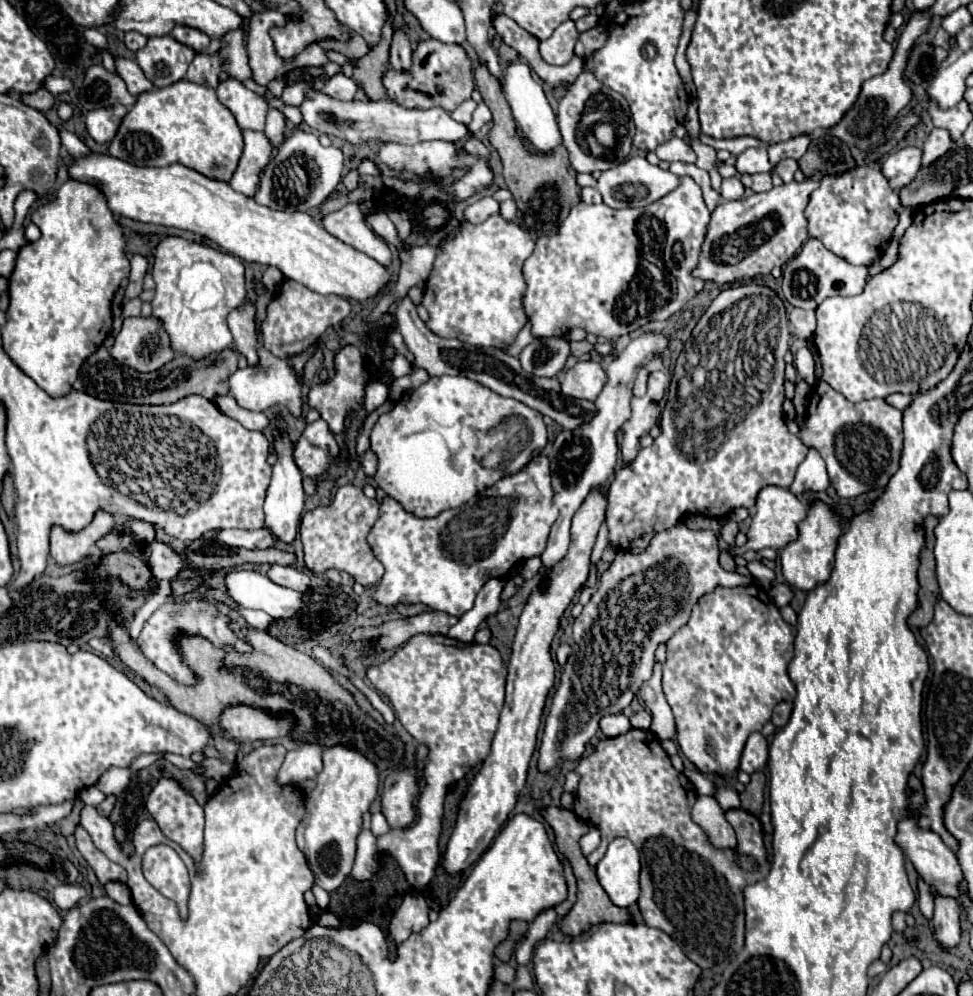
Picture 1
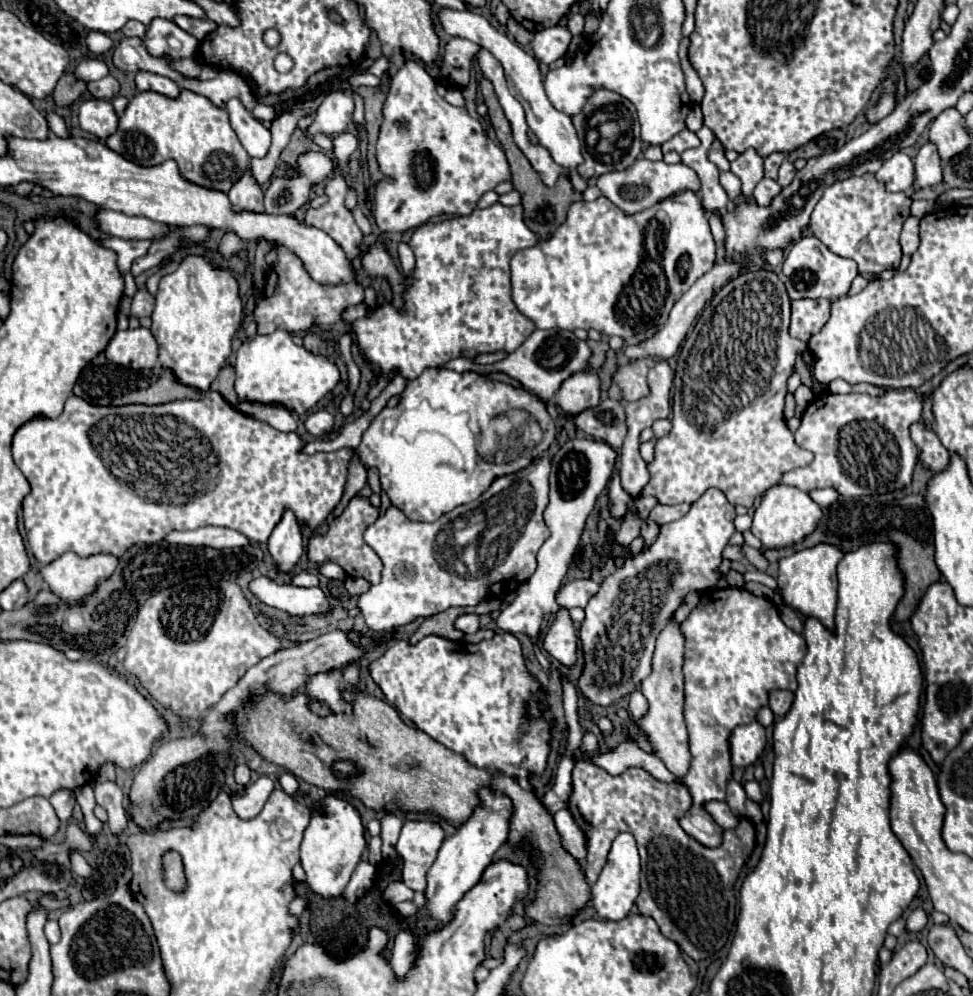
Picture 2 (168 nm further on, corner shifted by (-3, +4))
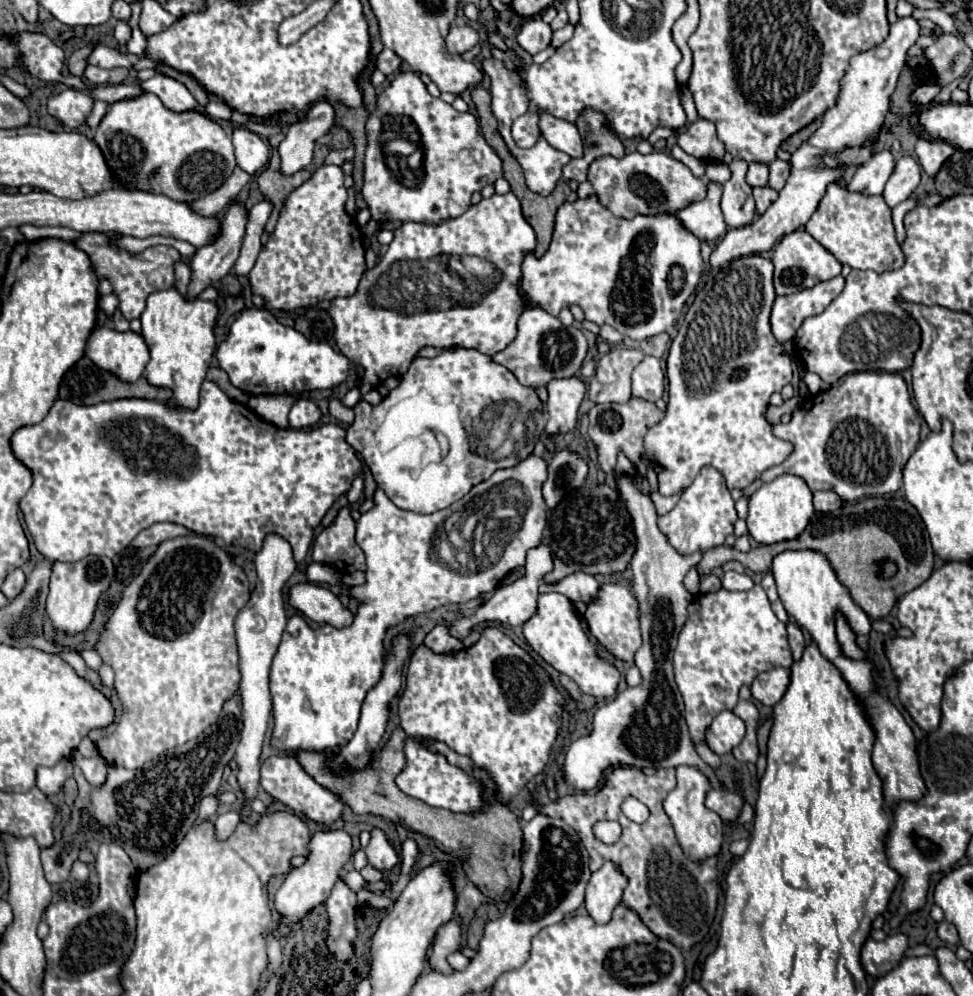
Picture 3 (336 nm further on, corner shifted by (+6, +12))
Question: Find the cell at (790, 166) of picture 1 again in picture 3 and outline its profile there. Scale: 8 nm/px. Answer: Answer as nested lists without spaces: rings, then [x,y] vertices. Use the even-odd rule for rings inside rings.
[[[775,160],[769,164],[769,186],[773,190],[781,190],[785,186],[789,178],[789,162],[783,162],[783,160]]]

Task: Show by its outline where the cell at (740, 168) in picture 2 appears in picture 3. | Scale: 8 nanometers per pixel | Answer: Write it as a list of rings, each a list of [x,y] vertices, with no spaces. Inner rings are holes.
[[[733,160],[729,168],[733,176],[721,186],[721,210],[729,228],[741,228],[755,220],[755,200],[751,196],[751,188],[745,184],[747,164],[743,160]]]

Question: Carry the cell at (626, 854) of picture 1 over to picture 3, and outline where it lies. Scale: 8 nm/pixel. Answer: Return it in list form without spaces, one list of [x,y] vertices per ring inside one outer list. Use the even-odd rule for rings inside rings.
[[[605,862],[591,874],[585,892],[585,908],[597,924],[607,924],[611,920],[611,912],[621,902],[625,886],[627,880],[621,872],[617,872],[613,862]]]

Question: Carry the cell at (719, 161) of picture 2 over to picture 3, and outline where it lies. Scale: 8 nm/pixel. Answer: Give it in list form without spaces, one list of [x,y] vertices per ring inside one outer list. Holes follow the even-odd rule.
[[[697,118],[695,122],[689,122],[687,130],[677,134],[677,144],[687,154],[709,162],[723,160],[725,154],[725,146],[719,144],[719,138],[715,134],[715,124],[705,118]]]

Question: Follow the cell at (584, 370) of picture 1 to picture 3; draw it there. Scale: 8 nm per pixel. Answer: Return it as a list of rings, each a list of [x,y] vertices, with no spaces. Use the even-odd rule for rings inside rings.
[[[579,378],[569,380],[551,380],[547,384],[547,414],[545,436],[565,434],[577,426],[577,410],[585,396],[585,384]]]

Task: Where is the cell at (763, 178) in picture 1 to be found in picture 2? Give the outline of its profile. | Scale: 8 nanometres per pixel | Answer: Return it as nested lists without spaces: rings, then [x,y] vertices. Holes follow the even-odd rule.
[[[762,178],[754,188],[754,200],[758,204],[770,204],[770,200],[782,190],[782,186],[772,178]]]

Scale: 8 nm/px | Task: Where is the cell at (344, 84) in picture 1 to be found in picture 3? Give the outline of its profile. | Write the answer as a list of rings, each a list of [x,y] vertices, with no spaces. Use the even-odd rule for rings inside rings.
[[[317,102],[315,106],[311,106],[303,122],[297,122],[287,130],[285,140],[279,144],[281,154],[279,172],[283,176],[295,174],[311,164],[313,142],[333,128],[333,118],[335,118],[333,106],[329,102]]]

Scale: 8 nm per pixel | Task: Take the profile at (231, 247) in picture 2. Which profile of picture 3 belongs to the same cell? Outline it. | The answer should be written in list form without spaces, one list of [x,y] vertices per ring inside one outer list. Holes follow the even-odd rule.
[[[231,206],[225,214],[225,228],[221,228],[221,236],[217,236],[217,244],[209,244],[199,248],[191,266],[191,282],[187,290],[187,298],[195,300],[207,286],[225,278],[241,250],[241,240],[245,236],[247,212],[239,206]]]

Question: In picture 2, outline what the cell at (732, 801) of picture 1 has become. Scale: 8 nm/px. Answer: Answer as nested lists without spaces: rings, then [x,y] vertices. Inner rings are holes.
[[[716,588],[712,590],[710,594],[704,594],[700,596],[698,600],[698,606],[690,612],[690,616],[682,622],[680,626],[684,638],[686,638],[686,648],[684,648],[684,718],[686,718],[686,724],[688,724],[688,734],[690,734],[690,754],[692,754],[692,762],[690,762],[690,770],[688,774],[684,776],[682,784],[686,784],[686,788],[690,788],[690,794],[692,794],[692,810],[680,820],[680,826],[692,836],[696,838],[698,842],[714,848],[722,842],[722,828],[702,810],[702,802],[706,800],[726,800],[726,784],[730,782],[732,778],[732,762],[730,762],[730,734],[736,726],[742,726],[742,724],[750,724],[756,720],[756,714],[760,712],[760,708],[768,706],[768,694],[772,690],[790,690],[790,692],[796,692],[796,668],[798,664],[802,662],[804,654],[806,654],[806,642],[800,634],[796,634],[794,630],[790,630],[782,620],[780,620],[780,614],[778,614],[778,608],[772,604],[772,600],[764,598],[764,596],[754,596],[752,592],[748,592],[746,588]]]

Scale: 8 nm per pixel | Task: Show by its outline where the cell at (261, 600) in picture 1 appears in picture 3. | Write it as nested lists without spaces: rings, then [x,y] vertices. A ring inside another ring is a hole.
[[[317,584],[293,586],[289,604],[317,624],[331,624],[335,628],[345,628],[353,622],[353,614],[325,586]]]

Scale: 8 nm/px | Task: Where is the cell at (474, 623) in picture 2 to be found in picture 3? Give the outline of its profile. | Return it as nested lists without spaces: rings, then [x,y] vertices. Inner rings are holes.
[[[435,626],[425,636],[425,646],[431,648],[435,654],[453,654],[463,648],[463,642],[447,634],[447,626]]]

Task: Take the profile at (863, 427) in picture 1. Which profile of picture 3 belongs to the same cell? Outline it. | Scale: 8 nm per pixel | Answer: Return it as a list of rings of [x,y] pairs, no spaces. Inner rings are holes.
[[[851,372],[847,376],[843,376],[843,380],[835,386],[831,386],[827,392],[813,396],[807,404],[803,404],[801,408],[797,408],[791,416],[789,424],[775,424],[773,426],[773,434],[781,440],[787,440],[793,444],[793,452],[789,454],[789,458],[777,466],[771,466],[763,472],[761,480],[763,482],[771,482],[773,478],[781,476],[781,474],[795,474],[805,478],[807,486],[815,492],[815,490],[833,490],[839,494],[841,500],[857,500],[861,496],[879,496],[879,494],[889,494],[889,492],[897,492],[901,488],[901,468],[905,466],[905,460],[909,460],[909,452],[913,452],[913,448],[917,446],[919,440],[919,414],[911,404],[911,396],[909,396],[909,388],[903,380],[901,374],[897,372]]]

